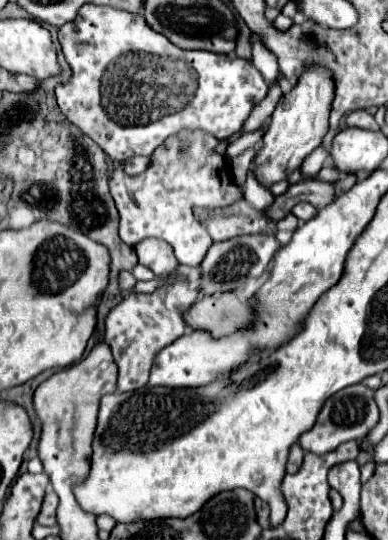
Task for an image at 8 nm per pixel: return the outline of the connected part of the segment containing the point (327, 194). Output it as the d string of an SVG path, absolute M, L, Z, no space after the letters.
M305 180L299 184L293 184L287 194L277 196L277 202L273 204L273 210L267 210L269 218L273 218L275 222L285 218L291 208L299 202L309 202L313 206L327 206L331 204L335 198L335 182L321 182L321 180Z

